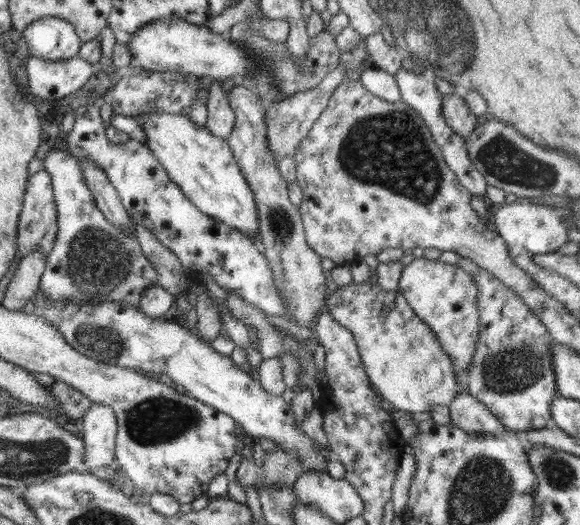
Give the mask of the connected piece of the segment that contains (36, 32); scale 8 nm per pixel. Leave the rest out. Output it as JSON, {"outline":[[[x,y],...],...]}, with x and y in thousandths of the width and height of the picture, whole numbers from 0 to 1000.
{"outline":[[[71,34],[36,63],[53,105],[76,114],[114,114],[134,105],[141,76],[128,51],[105,34]]]}

